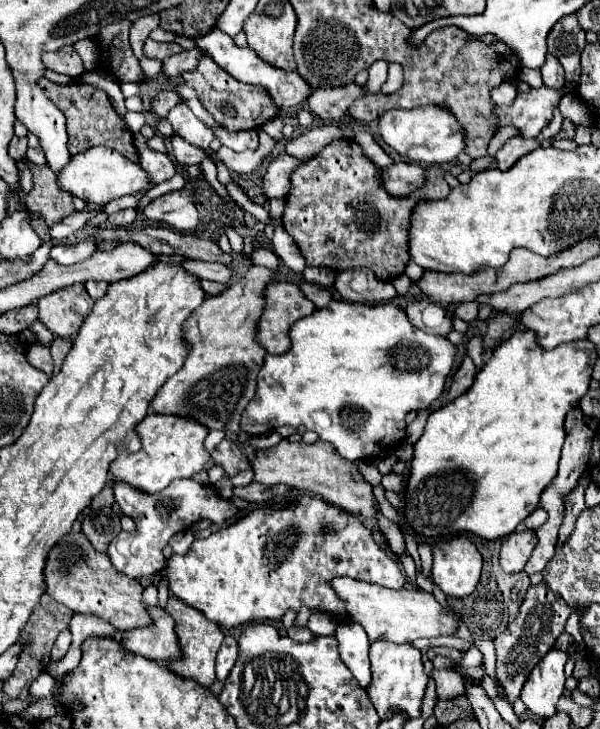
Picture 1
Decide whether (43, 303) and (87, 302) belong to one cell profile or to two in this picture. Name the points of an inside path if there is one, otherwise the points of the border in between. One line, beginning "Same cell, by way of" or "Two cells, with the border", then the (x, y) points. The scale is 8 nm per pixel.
Same cell, by way of (69, 302)

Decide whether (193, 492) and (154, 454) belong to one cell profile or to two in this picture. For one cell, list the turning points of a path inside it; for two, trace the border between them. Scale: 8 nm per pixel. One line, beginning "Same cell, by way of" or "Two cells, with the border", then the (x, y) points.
Two cells, with the border (114, 484), (124, 483), (139, 490), (141, 493), (157, 494), (165, 490), (177, 479), (193, 478)

